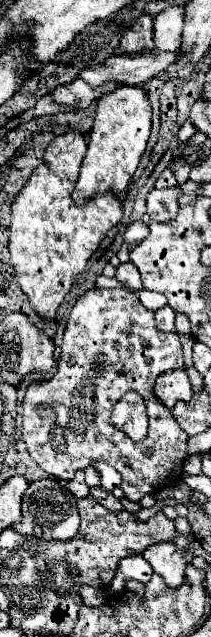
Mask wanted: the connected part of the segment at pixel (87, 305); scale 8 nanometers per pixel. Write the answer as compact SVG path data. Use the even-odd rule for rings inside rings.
M98 287L86 291L76 301L70 313L62 339L62 351L56 375L48 381L30 385L26 391L22 403L22 417L24 417L22 435L30 457L40 465L40 469L46 469L46 473L56 479L72 479L78 470L86 469L96 461L104 461L122 475L120 487L124 489L130 501L140 501L144 495L156 493L164 487L174 487L182 479L182 463L188 455L186 453L188 435L178 427L172 413L164 405L156 403L152 391L156 377L172 369L184 369L184 357L178 333L162 333L156 327L154 313L148 311L138 301L134 291L98 289ZM128 391L138 391L146 401L150 431L142 443L132 443L130 437L126 437L122 431L114 429L108 423L114 403L120 401L120 397Z

